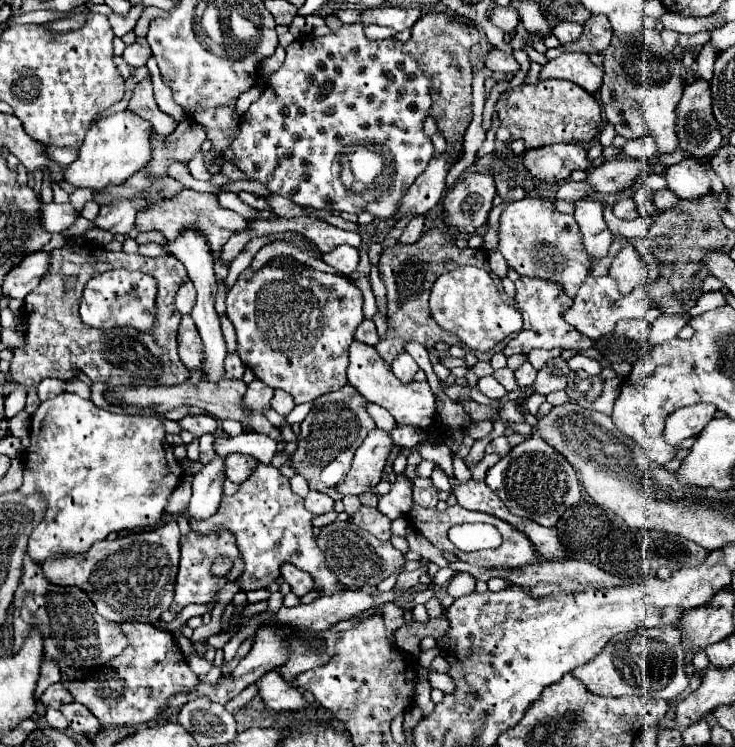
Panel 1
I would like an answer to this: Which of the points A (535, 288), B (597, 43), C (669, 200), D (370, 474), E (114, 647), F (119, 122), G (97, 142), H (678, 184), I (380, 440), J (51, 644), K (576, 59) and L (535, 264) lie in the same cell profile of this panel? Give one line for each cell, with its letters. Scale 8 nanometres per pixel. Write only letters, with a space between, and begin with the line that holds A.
A
B
C
D I
E J
F G
H
K
L

